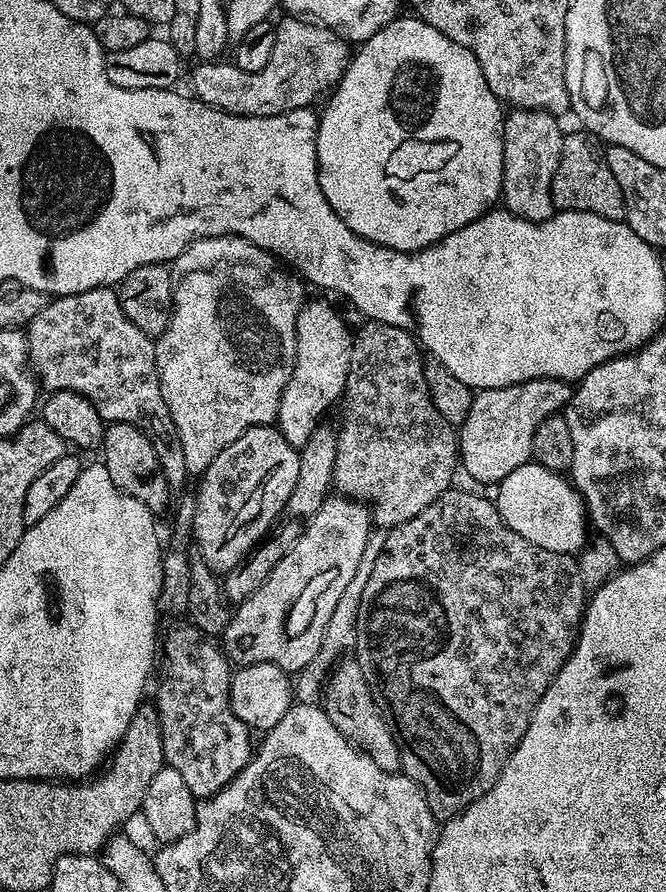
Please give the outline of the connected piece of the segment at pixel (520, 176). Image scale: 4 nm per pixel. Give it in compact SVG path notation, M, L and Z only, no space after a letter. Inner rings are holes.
M512 108L504 117L504 190L502 193L502 204L509 212L513 212L518 218L526 218L535 224L541 224L543 220L549 220L554 215L552 207L552 182L554 180L554 170L558 168L558 158L562 154L562 142L566 135L565 129L560 129L560 124L555 115L551 112L543 112L537 108Z

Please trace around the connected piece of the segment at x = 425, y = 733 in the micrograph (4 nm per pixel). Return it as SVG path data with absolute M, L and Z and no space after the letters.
M459 490L443 492L435 502L426 506L426 510L422 510L422 514L402 522L385 536L388 537L385 538L384 545L379 545L376 561L370 570L370 578L362 590L362 602L356 623L354 658L360 663L362 674L380 707L384 721L392 727L392 733L400 747L400 767L403 775L409 776L418 785L420 791L427 796L428 805L437 821L443 822L452 819L466 806L482 798L482 794L486 794L486 790L494 786L510 754L516 749L518 742L522 742L542 694L546 694L550 682L554 682L558 670L562 670L574 650L576 638L580 635L580 623L584 621L586 589L575 555L542 550L542 546L526 542L522 534L514 534L514 530L506 526L495 503L485 497L479 497L478 494Z

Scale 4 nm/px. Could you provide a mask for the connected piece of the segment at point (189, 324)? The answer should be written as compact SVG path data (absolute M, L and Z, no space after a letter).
M240 236L202 238L191 244L177 260L171 261L170 271L172 274L172 316L168 320L166 330L156 340L158 378L162 398L170 410L170 418L176 428L176 440L180 443L182 458L186 458L186 470L190 474L203 474L210 466L210 462L214 462L214 458L218 458L218 454L222 454L222 450L226 450L226 446L234 442L234 438L238 438L246 430L262 428L275 421L282 390L286 390L286 382L290 378L296 361L296 319L300 309L306 303L305 285L299 275L289 271L275 256L271 256L266 250L254 246Z

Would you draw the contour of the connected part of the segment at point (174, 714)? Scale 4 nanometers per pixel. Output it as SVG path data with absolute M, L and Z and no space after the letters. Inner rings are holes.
M172 622L162 632L162 660L164 669L160 672L160 685L156 688L156 713L160 716L160 733L164 763L178 770L186 786L197 798L207 798L222 790L248 765L254 751L253 733L234 714L230 706L228 691L232 685L233 665L211 639L202 638L201 632L191 622Z

